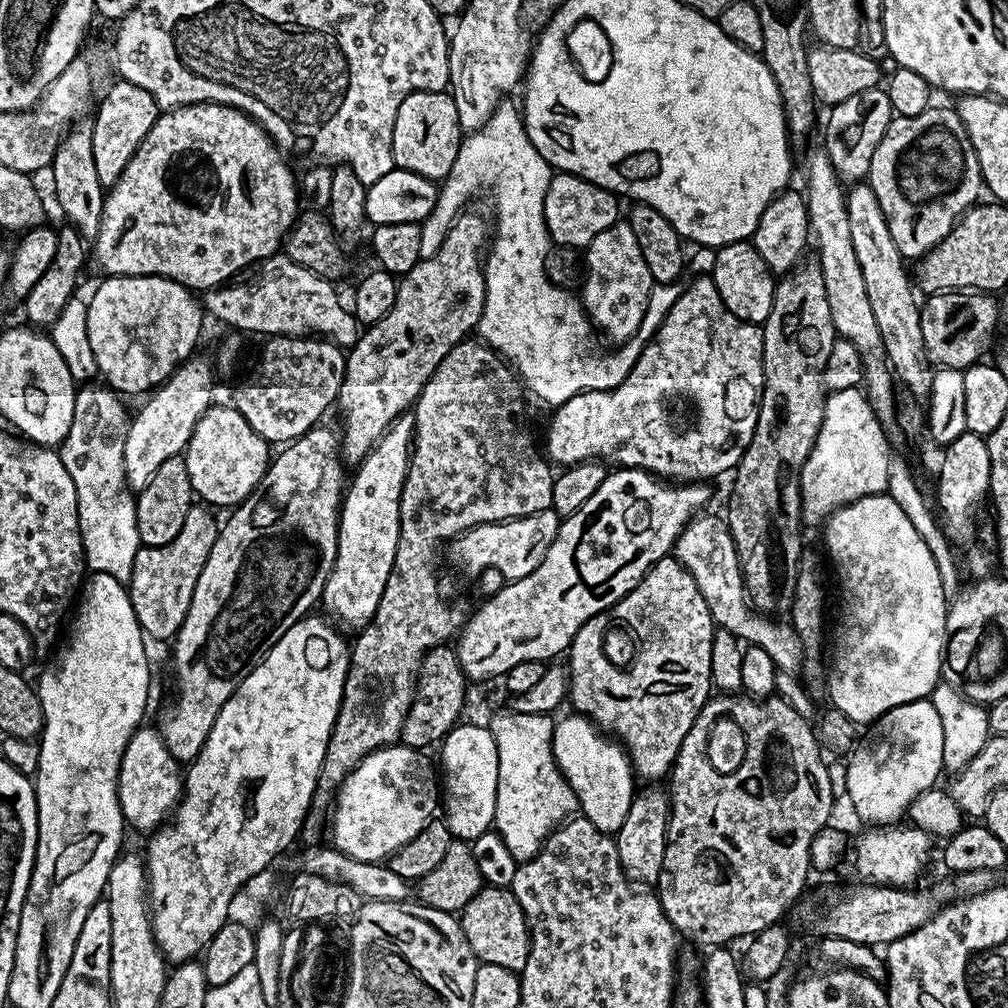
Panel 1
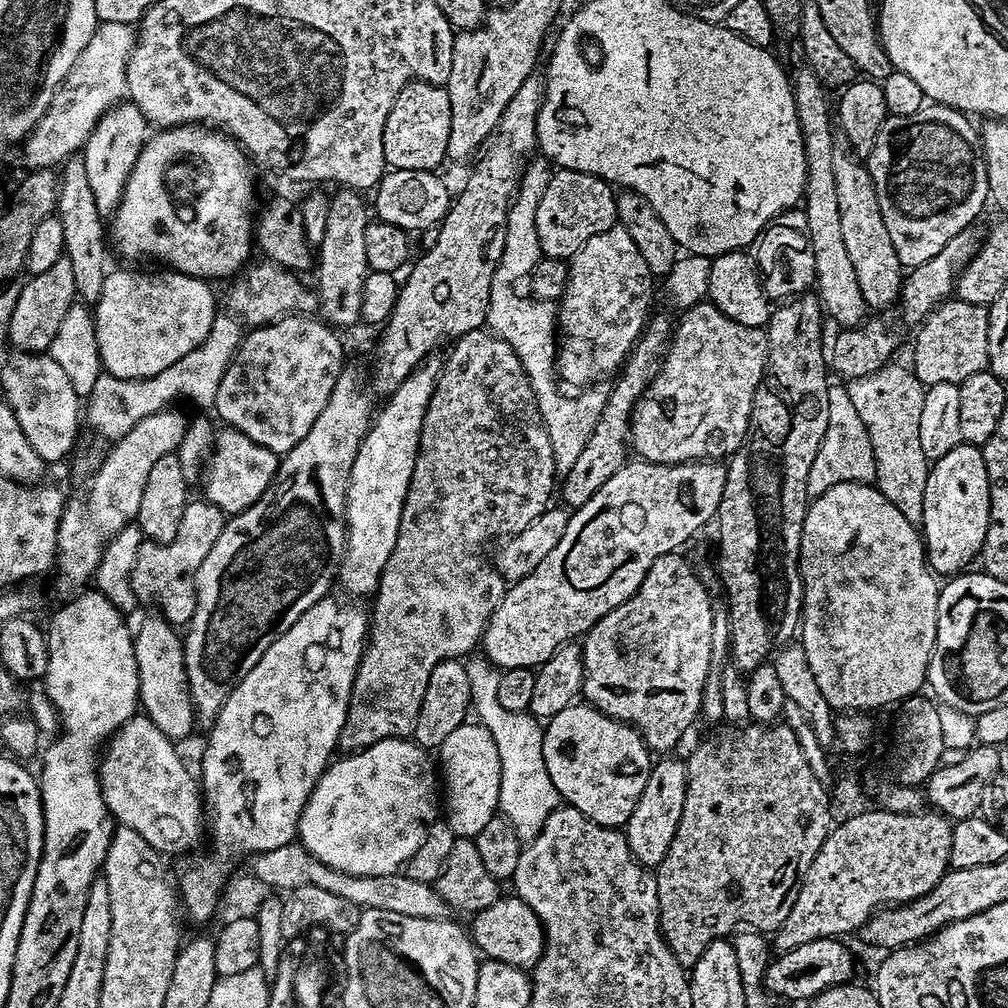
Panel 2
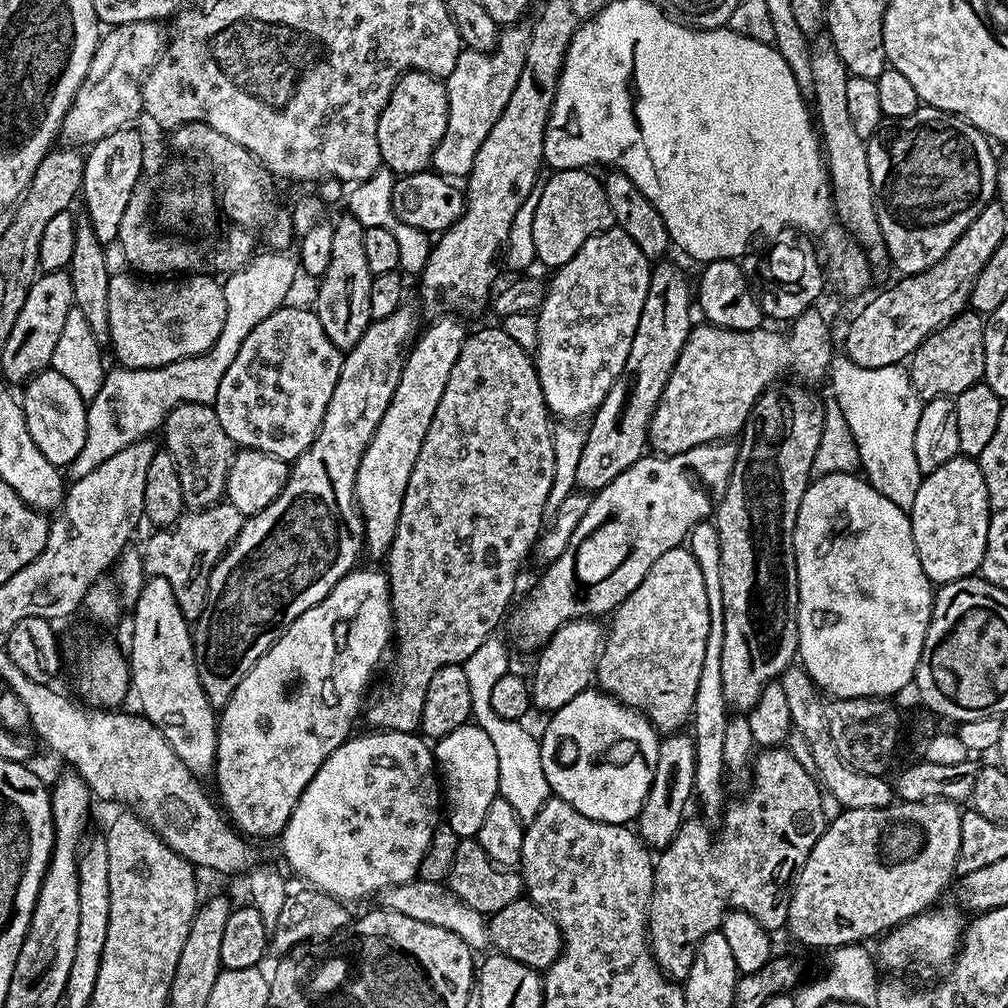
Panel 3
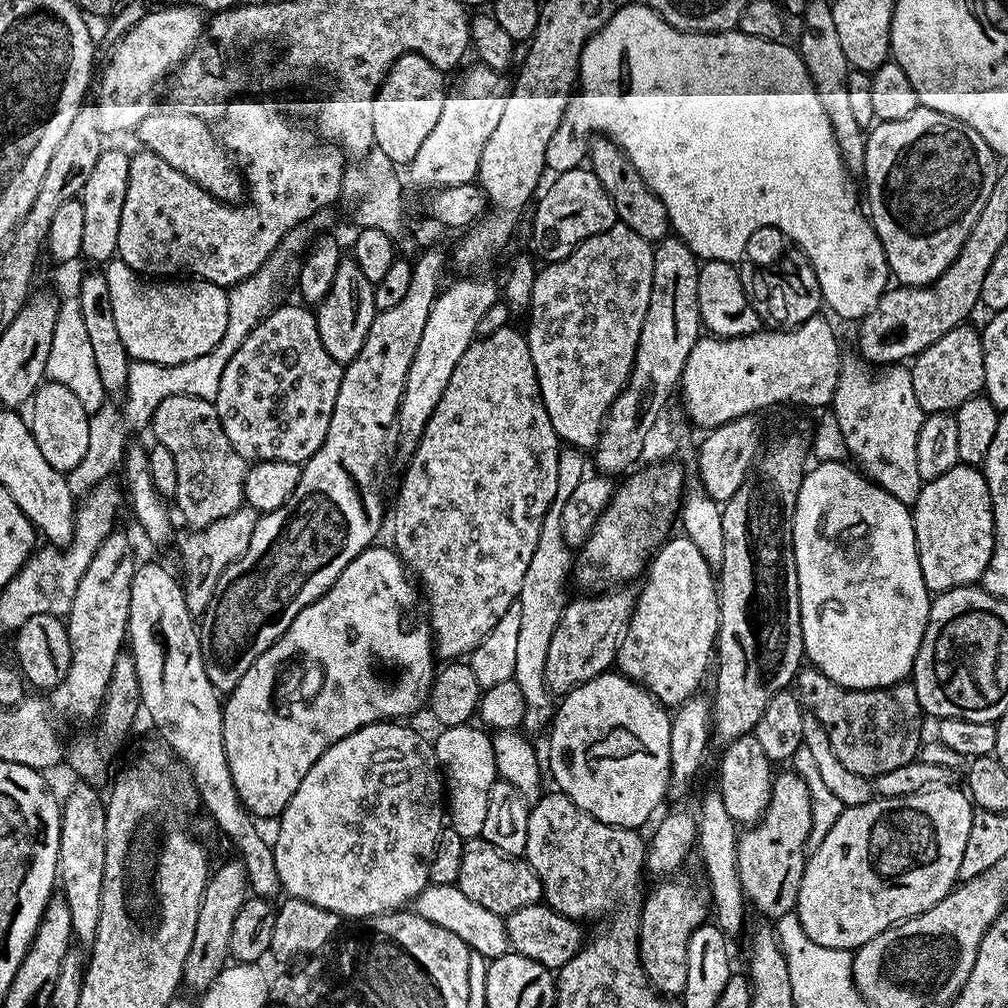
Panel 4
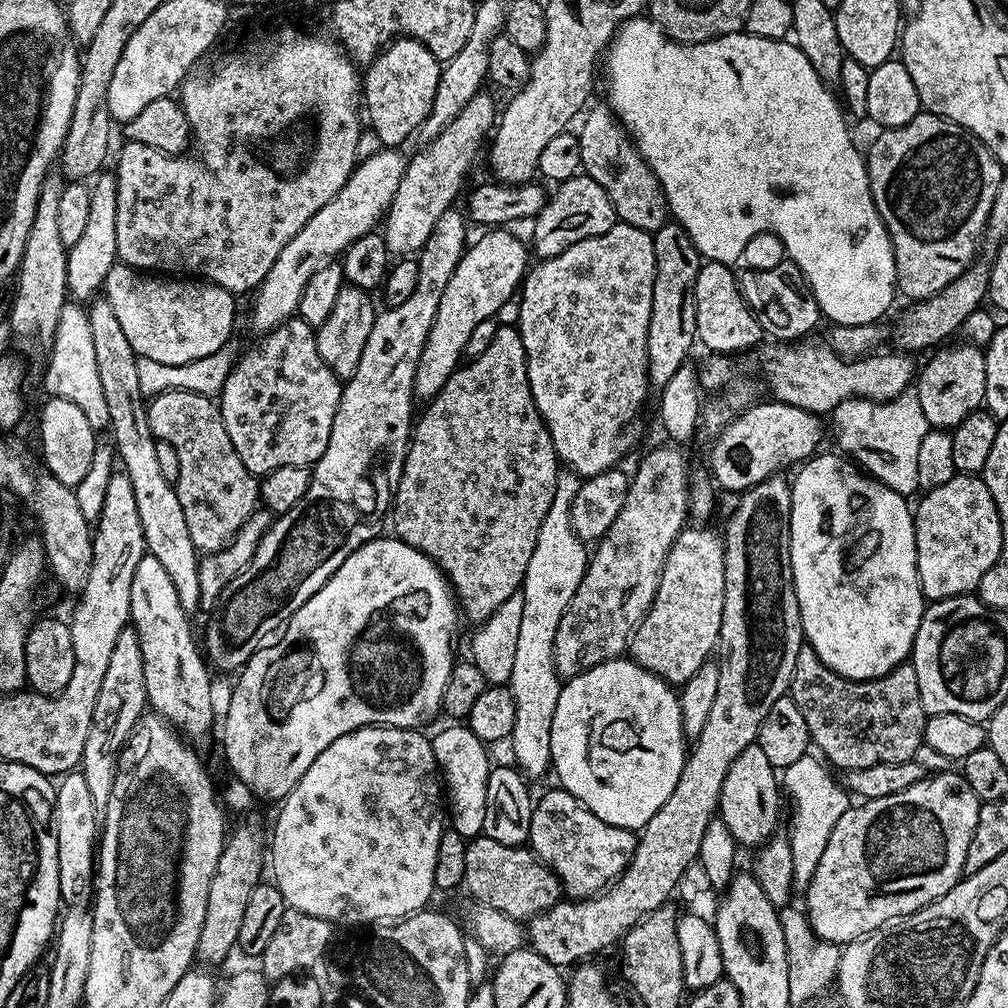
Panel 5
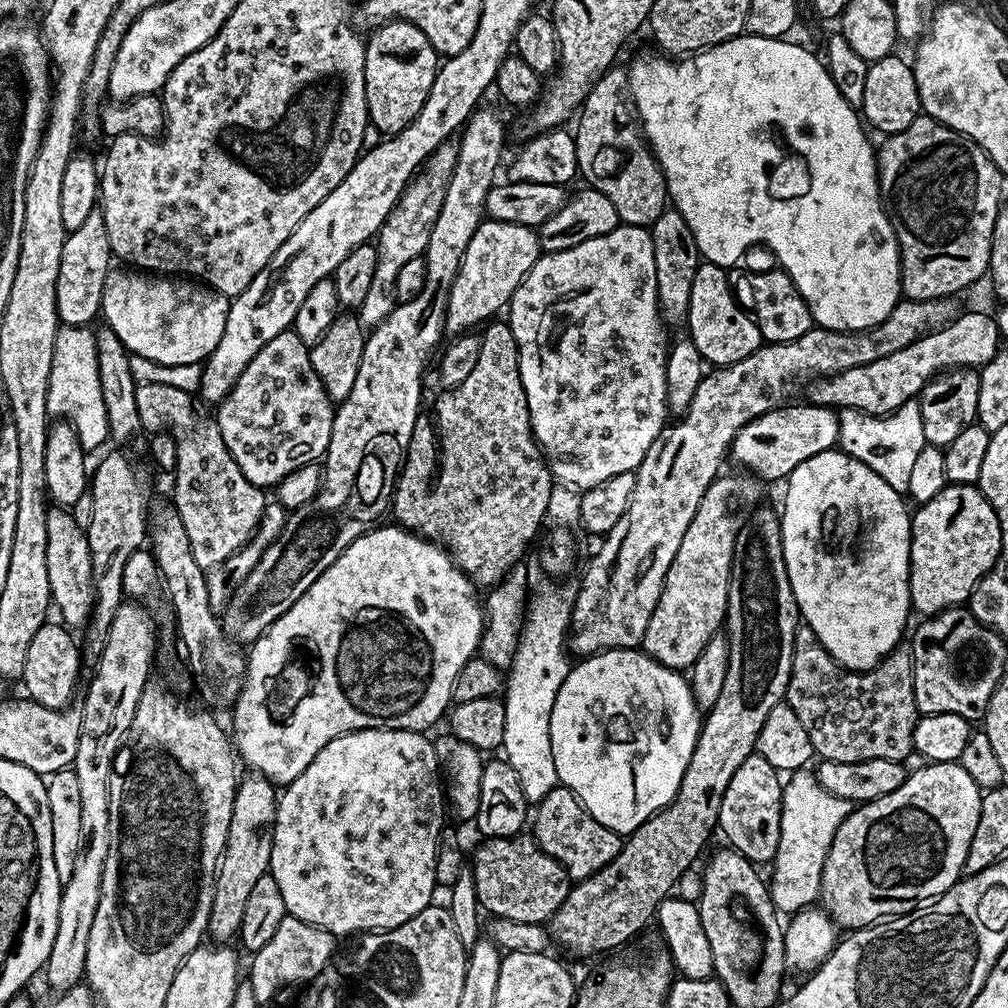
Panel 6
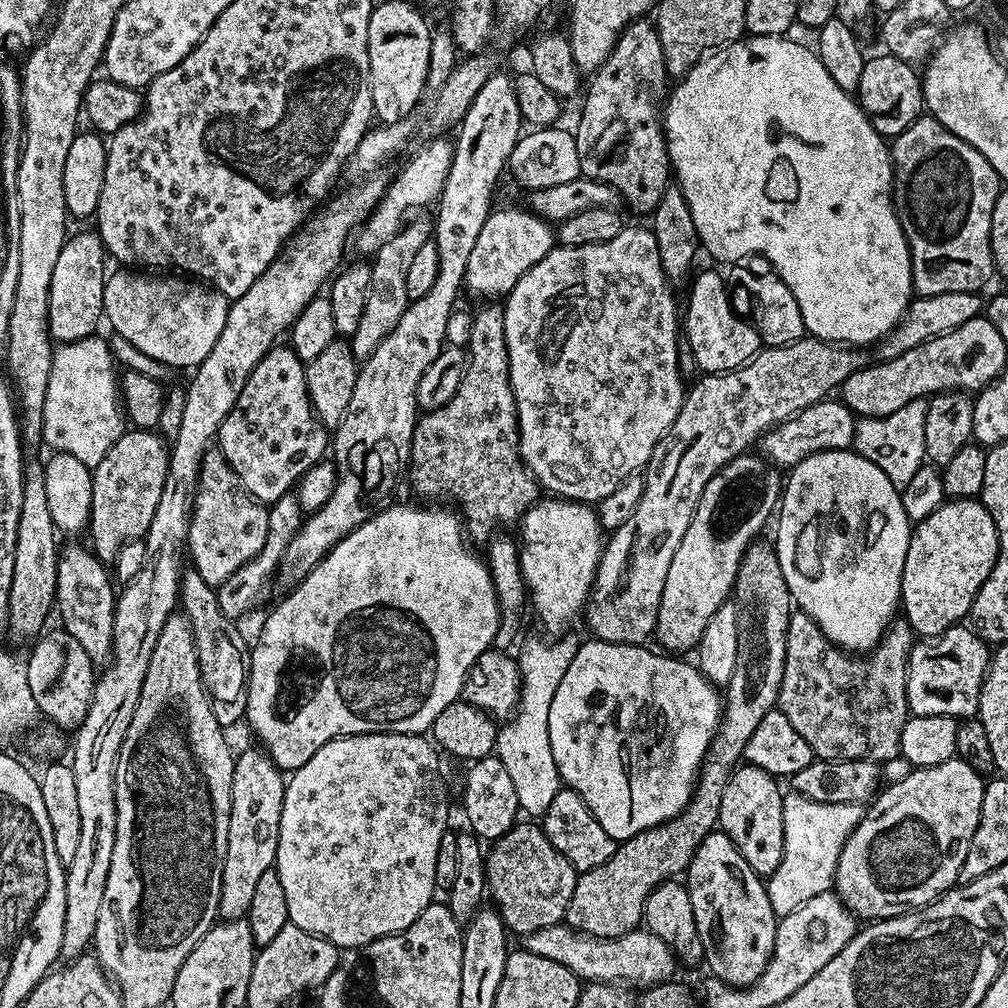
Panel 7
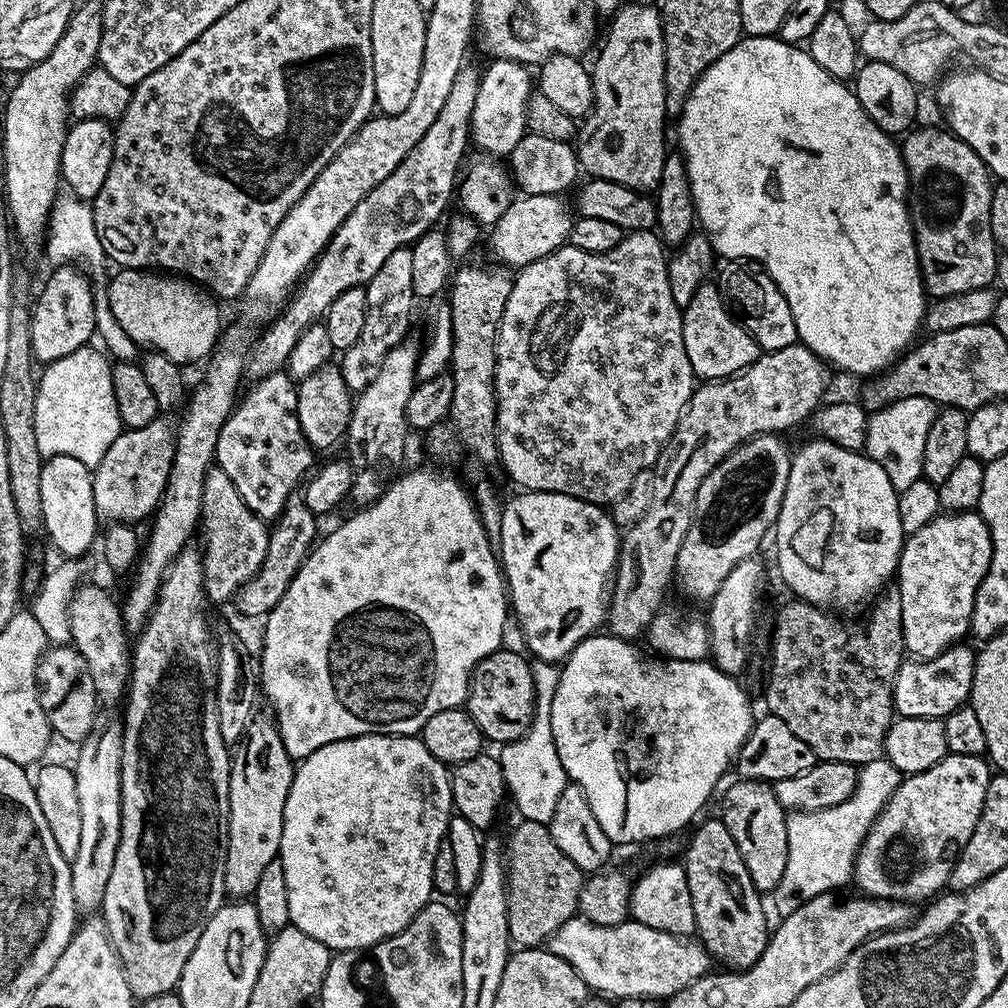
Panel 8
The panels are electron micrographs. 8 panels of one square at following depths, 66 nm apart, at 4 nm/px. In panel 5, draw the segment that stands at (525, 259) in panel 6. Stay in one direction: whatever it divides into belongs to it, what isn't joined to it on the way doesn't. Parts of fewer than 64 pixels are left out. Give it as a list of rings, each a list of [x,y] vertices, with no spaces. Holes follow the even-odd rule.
[[[488,230],[485,236],[473,239],[467,245],[463,258],[458,262],[446,290],[442,293],[442,302],[434,314],[430,334],[422,346],[418,366],[414,374],[413,393],[427,402],[446,386],[464,356],[464,347],[478,322],[493,319],[496,311],[517,295],[522,281],[529,271],[529,249],[512,233],[512,230]]]

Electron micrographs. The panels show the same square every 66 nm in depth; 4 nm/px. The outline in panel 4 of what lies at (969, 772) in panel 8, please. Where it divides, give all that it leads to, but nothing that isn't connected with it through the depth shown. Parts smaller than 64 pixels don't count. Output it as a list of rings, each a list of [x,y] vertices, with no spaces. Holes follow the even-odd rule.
[[[956,787],[927,788],[918,794],[899,796],[898,798],[890,798],[889,796],[873,798],[865,802],[864,805],[845,807],[838,822],[834,822],[834,826],[830,826],[826,838],[822,838],[822,842],[811,849],[804,866],[794,911],[801,920],[802,929],[810,936],[811,941],[818,943],[819,946],[832,947],[834,950],[858,949],[866,942],[870,942],[870,938],[882,934],[882,930],[892,928],[904,920],[909,920],[926,910],[930,910],[938,902],[942,902],[942,898],[946,898],[953,888],[957,887],[960,880],[958,866],[962,866],[962,853],[966,850],[966,838],[970,838],[970,822],[972,821],[974,805],[967,791],[963,787]]]

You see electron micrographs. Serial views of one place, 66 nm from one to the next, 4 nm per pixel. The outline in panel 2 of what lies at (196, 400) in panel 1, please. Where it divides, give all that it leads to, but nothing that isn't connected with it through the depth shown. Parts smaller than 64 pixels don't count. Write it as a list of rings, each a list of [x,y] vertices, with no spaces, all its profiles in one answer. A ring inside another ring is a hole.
[[[165,410],[150,414],[143,418],[129,433],[111,445],[112,450],[101,464],[96,473],[91,473],[92,481],[84,492],[84,500],[69,499],[64,505],[64,514],[60,519],[58,532],[58,553],[56,558],[56,588],[65,592],[65,597],[71,598],[85,591],[87,580],[91,581],[96,574],[96,568],[100,565],[100,559],[104,557],[104,547],[113,540],[125,526],[133,523],[142,506],[142,490],[146,490],[146,478],[150,478],[150,470],[154,470],[154,462],[158,458],[166,458],[166,454],[175,452],[180,447],[184,432],[188,428],[188,420],[180,412]]]

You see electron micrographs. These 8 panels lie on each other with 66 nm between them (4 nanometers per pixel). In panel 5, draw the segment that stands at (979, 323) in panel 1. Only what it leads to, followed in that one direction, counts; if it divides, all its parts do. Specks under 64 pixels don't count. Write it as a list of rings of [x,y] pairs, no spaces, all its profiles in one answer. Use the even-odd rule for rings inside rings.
[[[971,342],[956,344],[953,348],[941,347],[933,351],[925,368],[919,369],[914,380],[914,391],[918,394],[918,403],[922,406],[922,414],[926,414],[926,422],[936,430],[954,430],[970,413],[977,411],[984,404],[986,394],[986,362],[984,352]]]

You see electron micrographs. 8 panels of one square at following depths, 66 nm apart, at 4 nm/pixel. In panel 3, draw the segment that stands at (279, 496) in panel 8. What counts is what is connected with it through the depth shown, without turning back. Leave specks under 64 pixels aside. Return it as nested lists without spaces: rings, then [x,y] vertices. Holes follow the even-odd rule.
[[[283,306],[259,322],[246,335],[237,357],[223,375],[214,403],[218,422],[222,422],[222,430],[226,430],[233,445],[253,448],[289,462],[294,461],[314,442],[324,421],[326,406],[330,406],[330,394],[334,394],[334,386],[338,386],[343,365],[341,349],[330,342],[326,330],[322,330],[322,322],[318,322],[311,307]]]

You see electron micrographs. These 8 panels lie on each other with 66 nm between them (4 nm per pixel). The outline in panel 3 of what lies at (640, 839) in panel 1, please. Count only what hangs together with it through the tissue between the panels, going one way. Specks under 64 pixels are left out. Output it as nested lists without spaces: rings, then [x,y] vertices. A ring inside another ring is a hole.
[[[681,730],[665,735],[660,741],[660,754],[656,773],[652,779],[652,790],[648,793],[644,808],[639,814],[638,835],[649,849],[663,850],[672,843],[680,825],[686,819],[684,811],[688,799],[693,799],[696,787],[696,741],[687,731]]]

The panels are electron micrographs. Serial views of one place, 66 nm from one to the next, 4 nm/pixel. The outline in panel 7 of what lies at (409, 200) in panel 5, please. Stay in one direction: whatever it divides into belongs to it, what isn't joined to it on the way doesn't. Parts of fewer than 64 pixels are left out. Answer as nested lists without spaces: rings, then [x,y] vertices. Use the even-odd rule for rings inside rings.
[[[424,218],[413,219],[394,238],[390,238],[390,242],[386,242],[386,246],[382,246],[374,254],[373,260],[376,261],[371,261],[370,264],[372,270],[370,274],[370,290],[366,294],[366,306],[362,310],[362,322],[358,322],[358,330],[354,330],[354,334],[350,338],[352,352],[356,355],[357,361],[363,362],[367,360],[368,356],[374,354],[374,350],[380,345],[382,338],[386,338],[386,334],[390,334],[390,330],[394,330],[394,326],[398,326],[402,314],[408,309],[410,301],[406,294],[406,277],[410,271],[413,259],[418,255],[419,248],[430,243],[430,237],[434,232],[434,224],[431,219],[420,219]]]

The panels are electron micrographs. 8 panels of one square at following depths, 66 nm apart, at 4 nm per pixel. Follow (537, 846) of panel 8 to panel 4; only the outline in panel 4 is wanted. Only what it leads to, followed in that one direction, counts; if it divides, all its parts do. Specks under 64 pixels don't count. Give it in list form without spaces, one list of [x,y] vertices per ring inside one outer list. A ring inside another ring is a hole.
[[[468,838],[462,850],[462,870],[458,870],[456,885],[466,894],[466,898],[494,910],[494,914],[507,918],[531,904],[539,904],[544,899],[542,882],[528,861],[515,856],[507,856],[502,850],[490,846],[482,838]]]

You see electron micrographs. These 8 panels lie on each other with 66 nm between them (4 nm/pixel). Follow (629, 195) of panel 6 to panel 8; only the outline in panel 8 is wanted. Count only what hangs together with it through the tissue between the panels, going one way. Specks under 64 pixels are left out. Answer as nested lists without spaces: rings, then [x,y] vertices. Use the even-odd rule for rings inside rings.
[[[624,2],[616,9],[612,19],[614,20],[608,30],[608,37],[604,40],[604,49],[601,50],[600,57],[596,60],[596,65],[593,63],[590,68],[592,85],[594,86],[594,102],[592,103],[592,111],[588,113],[586,119],[578,128],[578,139],[574,144],[576,158],[579,167],[583,171],[585,168],[589,172],[587,174],[589,177],[605,180],[606,182],[618,182],[618,186],[626,186],[635,192],[648,194],[660,187],[664,157],[666,155],[666,149],[664,149],[664,123],[669,123],[670,120],[668,114],[668,91],[664,81],[664,18],[661,9],[657,5],[655,8],[652,4],[628,4],[628,2]]]

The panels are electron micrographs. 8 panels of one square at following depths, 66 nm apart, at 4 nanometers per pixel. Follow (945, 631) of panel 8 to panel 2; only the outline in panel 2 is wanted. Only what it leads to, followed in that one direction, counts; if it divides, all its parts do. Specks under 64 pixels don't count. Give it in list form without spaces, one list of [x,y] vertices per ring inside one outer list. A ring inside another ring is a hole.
[[[962,442],[934,461],[926,478],[926,494],[922,498],[922,522],[919,527],[922,529],[922,539],[932,571],[944,578],[951,578],[965,571],[971,565],[968,563],[983,553],[989,518],[990,486],[984,453],[977,445]]]

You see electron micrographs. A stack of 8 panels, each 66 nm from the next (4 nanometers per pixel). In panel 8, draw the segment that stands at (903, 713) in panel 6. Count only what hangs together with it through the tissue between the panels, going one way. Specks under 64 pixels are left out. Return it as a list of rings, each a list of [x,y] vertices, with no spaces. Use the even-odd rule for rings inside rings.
[[[885,587],[875,597],[872,613],[861,628],[851,628],[836,617],[839,615],[829,614],[805,600],[792,598],[789,601],[781,606],[772,630],[772,657],[768,660],[768,685],[764,688],[767,711],[782,718],[782,722],[814,750],[817,761],[833,760],[863,766],[881,759],[886,734],[892,729],[894,719],[894,682],[906,659],[899,587]]]

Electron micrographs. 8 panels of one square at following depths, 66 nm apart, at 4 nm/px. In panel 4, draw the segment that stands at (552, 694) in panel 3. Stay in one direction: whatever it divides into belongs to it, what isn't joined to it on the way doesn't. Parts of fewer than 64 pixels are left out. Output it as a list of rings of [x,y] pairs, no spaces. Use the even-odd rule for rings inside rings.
[[[616,586],[601,591],[604,592],[601,596],[584,596],[581,600],[572,598],[567,601],[546,655],[546,684],[553,695],[563,696],[615,665],[620,637],[636,604],[637,593],[628,588],[631,587]]]

